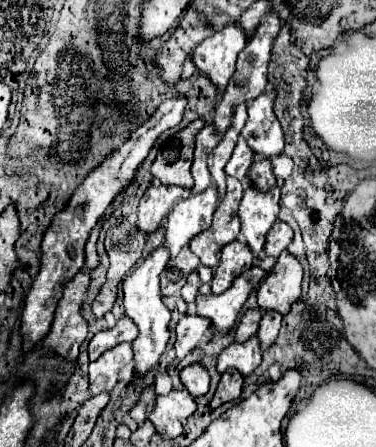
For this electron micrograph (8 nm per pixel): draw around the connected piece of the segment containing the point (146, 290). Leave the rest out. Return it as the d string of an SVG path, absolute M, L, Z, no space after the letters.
M155 248L153 252L149 252L149 256L145 258L145 262L131 272L129 276L125 276L123 280L123 304L125 304L125 316L129 316L137 328L139 328L139 336L137 340L133 340L133 352L135 352L135 374L145 374L147 370L151 370L157 362L159 356L165 350L165 344L169 340L169 320L171 320L171 312L167 310L167 306L161 300L161 292L159 292L159 274L163 272L165 264L169 260L169 252L165 252L165 248Z

